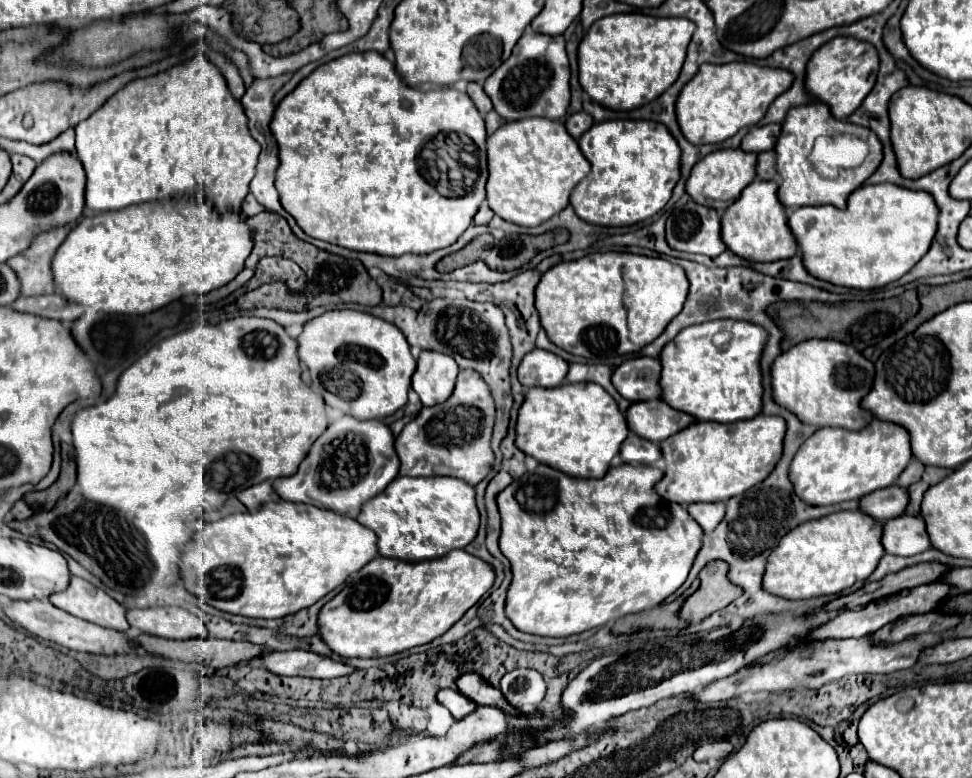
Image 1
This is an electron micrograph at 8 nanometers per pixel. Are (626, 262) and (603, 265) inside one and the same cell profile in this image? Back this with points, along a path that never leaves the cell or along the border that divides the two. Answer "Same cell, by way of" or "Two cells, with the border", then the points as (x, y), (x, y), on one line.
Same cell, by way of (613, 256)

